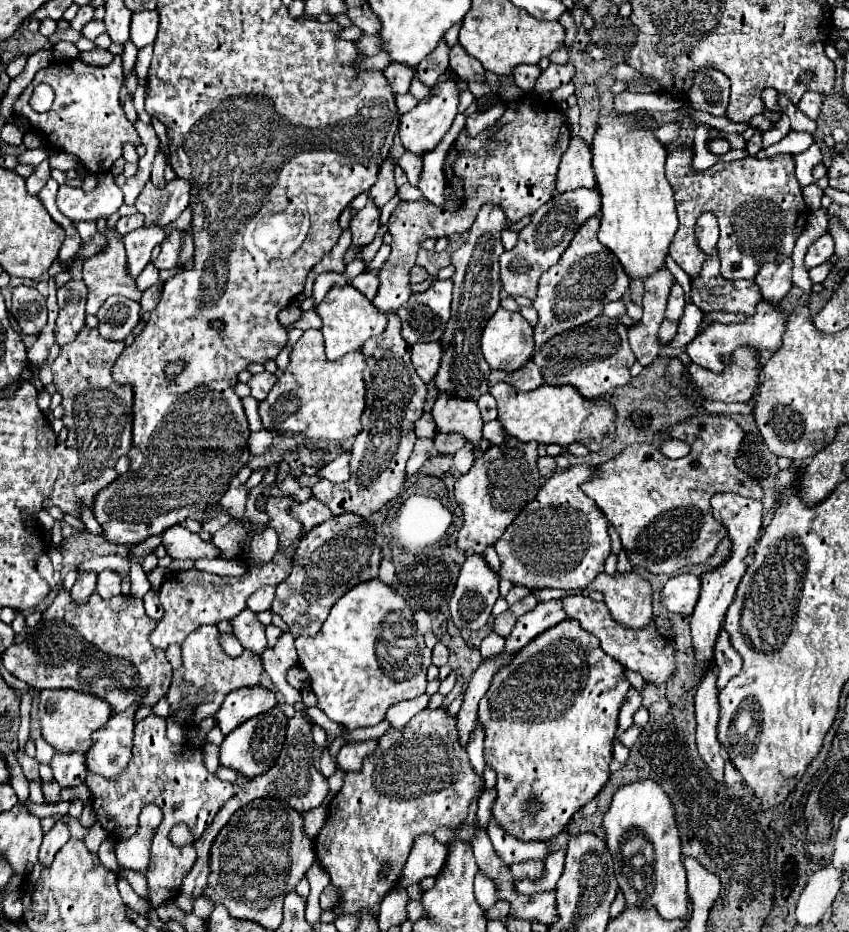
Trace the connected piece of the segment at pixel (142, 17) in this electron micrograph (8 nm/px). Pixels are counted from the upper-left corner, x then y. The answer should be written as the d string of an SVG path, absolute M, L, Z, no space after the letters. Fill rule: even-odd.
M144 10L142 14L132 14L130 38L138 48L154 44L158 30L158 10Z

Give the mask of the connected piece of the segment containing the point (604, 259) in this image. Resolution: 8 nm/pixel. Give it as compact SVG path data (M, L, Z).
M596 216L586 220L566 248L566 254L562 254L562 258L550 270L546 270L546 274L542 274L538 296L532 302L538 312L538 324L534 328L536 350L540 350L550 338L594 320L598 314L602 314L606 304L622 300L624 292L628 290L630 278L626 278L626 272L622 266L618 266L618 258L614 258L614 254L610 254L610 250L598 242L598 226L600 220Z

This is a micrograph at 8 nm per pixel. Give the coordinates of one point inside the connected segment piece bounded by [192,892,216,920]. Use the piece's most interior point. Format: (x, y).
(202, 906)

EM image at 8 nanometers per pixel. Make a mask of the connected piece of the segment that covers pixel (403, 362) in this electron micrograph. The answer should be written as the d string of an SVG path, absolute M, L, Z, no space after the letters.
M388 314L388 326L386 330L374 338L368 340L362 346L362 354L366 356L368 368L364 370L366 378L366 410L362 414L362 434L356 436L354 448L352 448L352 478L342 484L332 484L326 480L320 480L318 484L312 486L312 494L322 500L332 514L342 514L342 512L356 512L364 518L368 518L374 510L382 508L388 500L398 496L406 482L406 462L412 454L414 442L416 442L416 432L414 432L414 422L422 416L424 412L424 402L426 402L426 384L418 378L412 362L410 362L410 344L402 340L402 326L398 322L398 314Z

